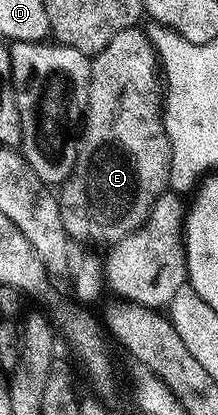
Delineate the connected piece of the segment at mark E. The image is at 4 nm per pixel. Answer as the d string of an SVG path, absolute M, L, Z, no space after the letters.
M133 28L115 36L89 64L89 106L79 131L73 171L60 184L56 196L63 229L74 244L123 241L145 224L155 201L169 186L171 145L165 132L163 99L159 94L157 54L144 30Z

